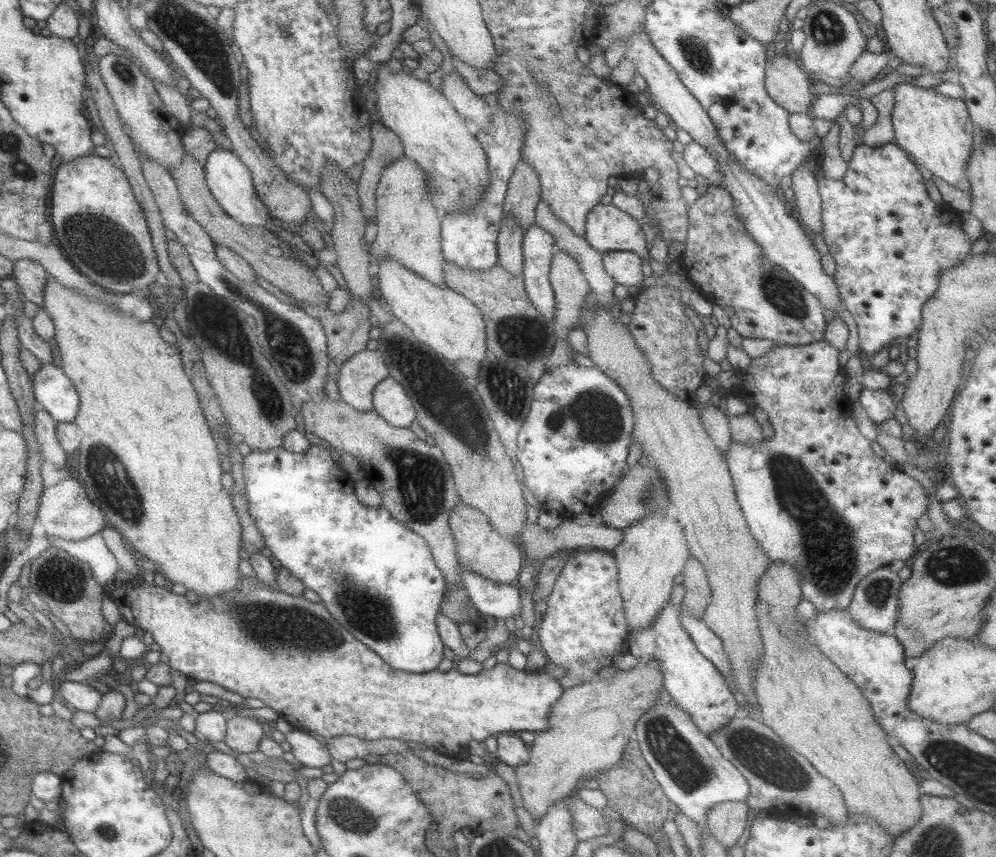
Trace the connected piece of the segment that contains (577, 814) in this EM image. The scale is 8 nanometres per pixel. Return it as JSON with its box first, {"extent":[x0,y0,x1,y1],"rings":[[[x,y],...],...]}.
{"extent":[569,795,610,841],"rings":[[[577,795],[569,805],[574,819],[575,833],[580,841],[608,834],[610,819],[603,814],[603,810],[588,806]]]}

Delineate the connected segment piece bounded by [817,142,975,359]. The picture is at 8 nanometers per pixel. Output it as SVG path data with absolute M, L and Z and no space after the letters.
M887 143L876 148L860 144L855 149L854 155L848 162L848 170L844 174L842 180L832 180L820 176L817 180L819 193L822 198L822 230L823 239L830 249L831 256L836 262L836 274L834 274L835 284L838 286L841 299L845 308L852 314L859 331L859 346L860 350L868 354L868 358L880 351L886 344L890 344L892 340L897 338L911 338L916 335L918 328L922 324L922 305L928 300L936 289L938 289L938 276L944 272L944 269L960 264L966 260L972 253L972 245L975 240L972 240L964 230L962 230L961 214L954 210L952 207L942 204L938 205L932 198L930 198L928 191L926 191L925 180L916 168L915 162L912 162L911 156L900 148L897 144Z

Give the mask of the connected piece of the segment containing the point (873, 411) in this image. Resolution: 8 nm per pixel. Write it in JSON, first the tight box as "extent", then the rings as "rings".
{"extent":[859,388,898,425],"rings":[[[863,388],[860,391],[859,401],[868,413],[868,417],[880,425],[888,418],[894,418],[897,397],[898,391]]]}

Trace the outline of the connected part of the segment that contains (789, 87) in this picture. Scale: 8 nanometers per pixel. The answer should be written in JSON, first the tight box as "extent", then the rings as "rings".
{"extent":[765,54,817,114],"rings":[[[776,54],[771,62],[768,61],[765,74],[765,89],[776,104],[782,105],[791,114],[810,114],[813,101],[817,95],[812,80],[813,77],[806,75],[806,72],[800,68],[791,54]]]}

